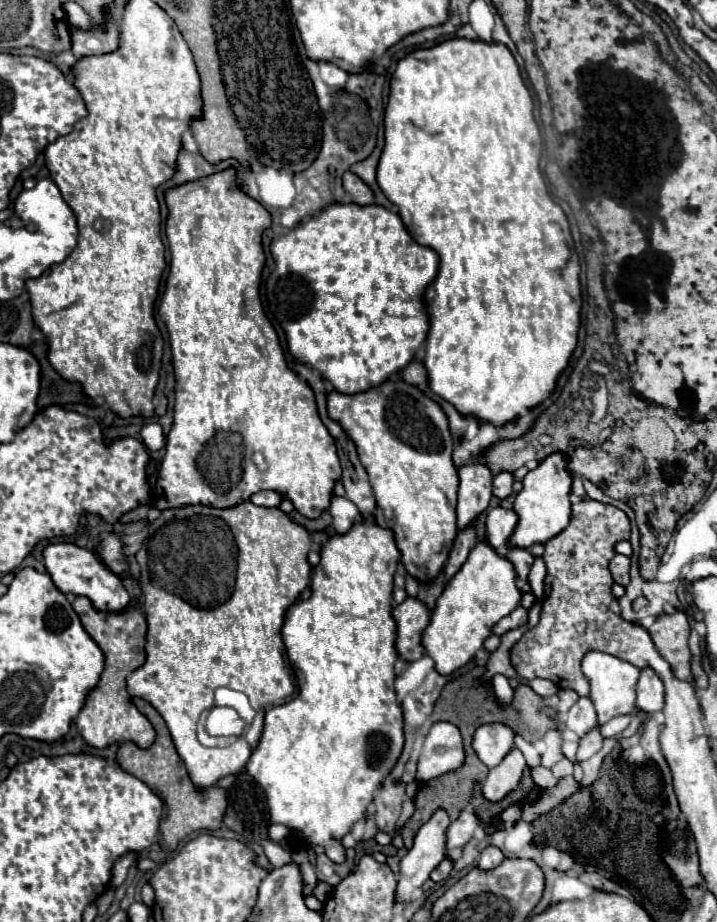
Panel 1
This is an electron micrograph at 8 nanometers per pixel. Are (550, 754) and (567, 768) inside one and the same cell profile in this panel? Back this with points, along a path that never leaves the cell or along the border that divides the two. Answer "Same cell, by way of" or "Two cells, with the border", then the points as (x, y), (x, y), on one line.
Two cells, with the border (551, 770), (551, 768), (562, 759), (563, 755)

